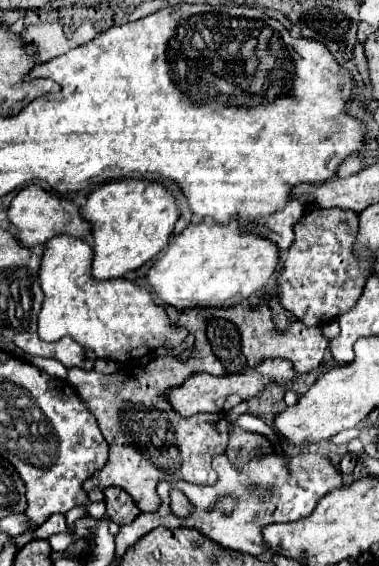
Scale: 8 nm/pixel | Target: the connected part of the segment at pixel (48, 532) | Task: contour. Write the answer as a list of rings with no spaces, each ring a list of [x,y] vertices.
[[[56,513],[52,515],[38,530],[42,539],[48,539],[51,535],[66,532],[66,517],[64,514]]]

